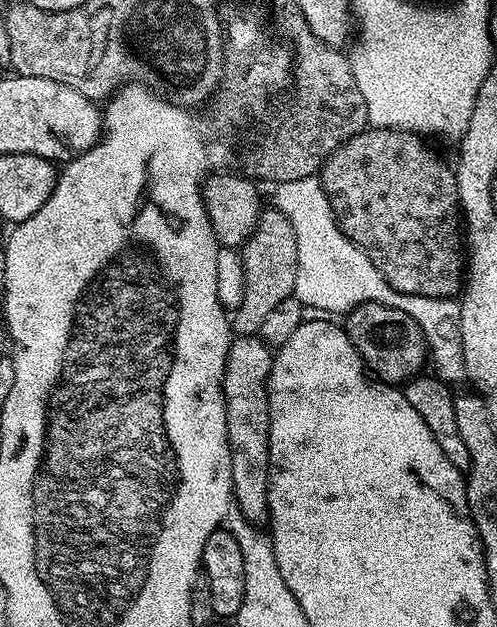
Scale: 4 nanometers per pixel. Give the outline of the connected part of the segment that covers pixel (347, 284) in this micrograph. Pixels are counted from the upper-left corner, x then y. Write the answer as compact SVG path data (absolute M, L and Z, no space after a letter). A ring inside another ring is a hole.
M320 176L307 179L291 179L277 185L275 207L291 219L295 230L295 243L299 247L299 271L295 275L293 296L310 310L322 309L322 314L341 313L348 315L356 305L383 303L392 309L403 311L419 323L425 336L428 356L437 364L436 376L446 383L466 380L465 360L461 346L461 303L451 297L428 297L400 293L375 267L375 263L342 231L321 186Z

